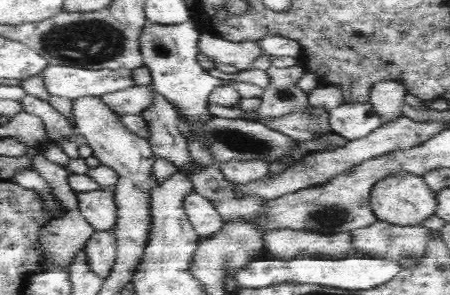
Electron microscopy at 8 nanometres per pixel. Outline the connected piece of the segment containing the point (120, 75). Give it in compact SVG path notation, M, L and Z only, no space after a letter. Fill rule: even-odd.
M49 65L42 71L50 94L67 98L101 96L138 87L133 68L81 68L69 65Z

